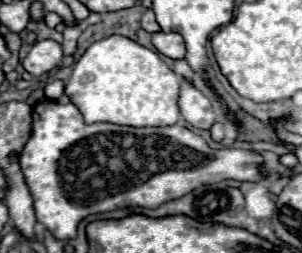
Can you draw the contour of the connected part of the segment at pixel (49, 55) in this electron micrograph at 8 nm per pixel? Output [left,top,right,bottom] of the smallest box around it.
[22,40,62,78]

